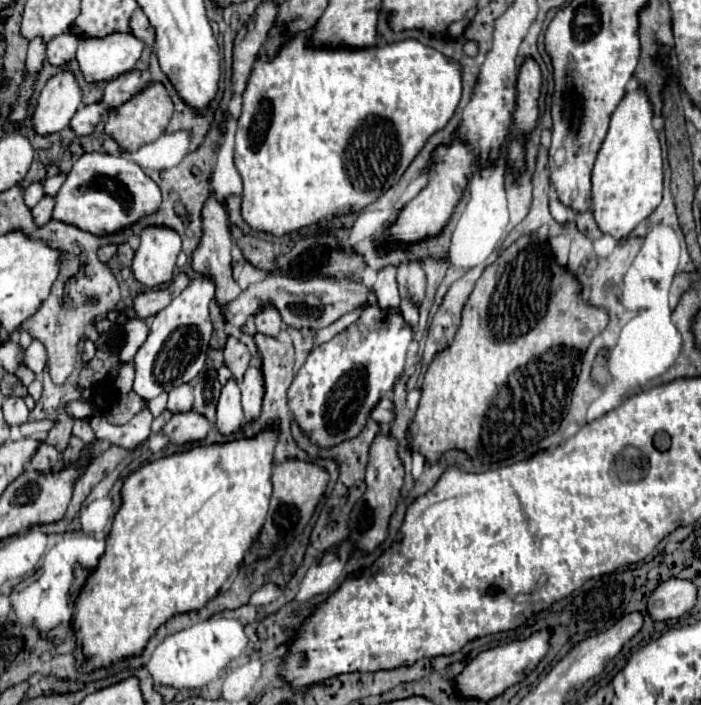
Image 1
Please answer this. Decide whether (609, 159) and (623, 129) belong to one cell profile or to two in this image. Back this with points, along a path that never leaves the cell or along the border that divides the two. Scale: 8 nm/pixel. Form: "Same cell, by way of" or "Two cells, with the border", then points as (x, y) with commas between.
Same cell, by way of (631, 144)

